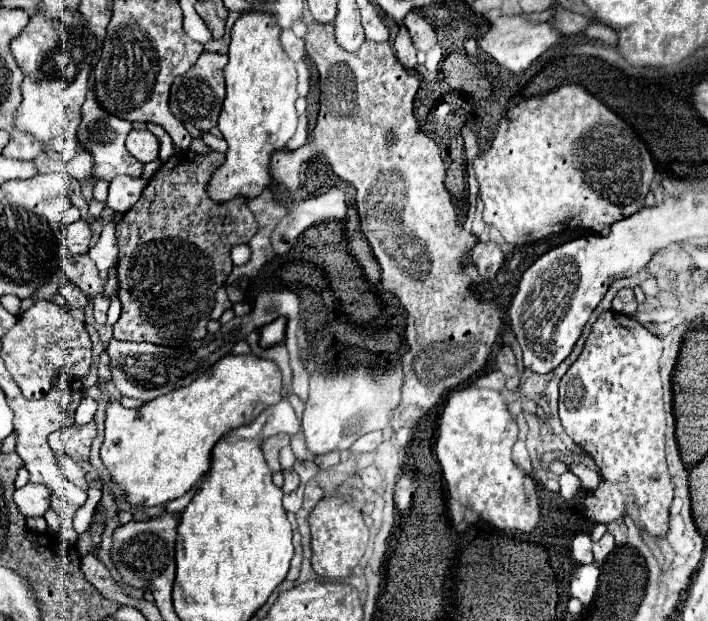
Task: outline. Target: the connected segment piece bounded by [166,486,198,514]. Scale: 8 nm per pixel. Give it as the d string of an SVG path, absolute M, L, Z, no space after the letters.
M194 486L188 494L184 494L182 498L178 498L176 502L168 502L166 504L166 512L174 512L174 514L180 514L186 506L188 506L188 502L190 502L190 498L192 498L192 494L198 490L198 486Z

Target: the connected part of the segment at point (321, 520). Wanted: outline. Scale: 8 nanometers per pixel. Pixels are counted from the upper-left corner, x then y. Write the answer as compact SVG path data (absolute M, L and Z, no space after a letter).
M322 500L308 518L312 532L312 568L322 578L348 578L364 556L368 542L368 528L362 520L360 510L338 502L344 500Z

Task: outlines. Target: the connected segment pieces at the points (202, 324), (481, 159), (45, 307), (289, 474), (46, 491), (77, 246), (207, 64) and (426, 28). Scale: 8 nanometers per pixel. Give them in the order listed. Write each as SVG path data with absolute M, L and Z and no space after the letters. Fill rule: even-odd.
M190 150L174 154L162 168L150 178L140 200L124 214L124 220L116 228L118 236L118 298L122 302L122 316L114 326L116 340L130 342L154 342L164 346L184 346L206 336L206 324L214 308L214 294L226 282L232 270L230 248L234 244L248 242L256 234L256 220L248 210L242 196L216 204L208 196L208 182L216 168L224 162L224 154L212 152L194 156ZM168 280L176 282L168 298Z
M574 84L572 86L561 86L552 91L552 94L546 94L542 98L532 98L532 100L524 102L522 106L518 106L512 114L508 114L500 122L500 126L496 128L496 134L494 134L494 140L492 140L490 148L484 154L478 154L474 158L474 172L476 172L480 196L482 196L482 202L484 202L484 222L498 228L498 232L510 244L526 244L528 240L540 240L540 238L546 238L550 234L562 232L566 228L566 224L574 218L576 218L576 228L600 232L604 226L612 226L614 222L618 222L622 218L628 218L636 210L640 210L640 206L644 204L644 198L650 190L650 184L654 180L652 178L652 156L646 150L644 142L636 136L636 132L628 124L624 124L624 120L620 120L612 110L608 110L600 100L596 100L584 88L574 86Z
M38 300L32 308L22 312L18 324L4 336L2 358L22 394L30 400L38 400L48 394L60 378L74 384L88 374L92 364L92 342L84 322L72 318L68 310L52 300Z
M294 468L284 470L284 486L282 486L282 490L292 492L294 488L298 488L298 484L300 484L300 476L296 474L296 470Z
M26 484L14 492L14 502L24 516L44 516L50 508L52 490L46 484Z
M78 220L74 224L68 224L64 230L66 246L72 254L86 254L90 248L90 224L84 220Z
M202 52L198 62L184 74L178 76L172 84L170 90L170 110L172 114L180 120L180 122L190 122L194 124L198 130L210 130L216 126L220 110L222 110L222 102L226 96L224 90L224 66L228 62L226 54L214 54L214 52Z
M408 12L408 16L404 18L404 26L408 28L412 40L414 40L414 46L418 50L424 50L428 52L434 44L436 44L436 32L434 28L416 12Z

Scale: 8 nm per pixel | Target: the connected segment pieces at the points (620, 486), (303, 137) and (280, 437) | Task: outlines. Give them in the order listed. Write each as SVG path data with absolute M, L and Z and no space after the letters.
M606 310L600 314L600 318L592 324L592 332L586 340L586 346L582 350L582 356L568 368L568 372L564 374L564 378L560 380L560 420L562 420L562 426L564 430L568 432L568 436L582 448L586 450L594 462L598 464L600 468L600 476L602 476L602 484L594 490L594 492L588 492L586 500L578 506L580 514L584 514L586 518L590 518L592 522L612 522L612 520L618 520L620 516L624 514L630 514L632 520L640 526L640 528L646 528L652 536L662 536L668 532L668 508L672 504L672 498L674 498L674 486L670 482L670 474L668 474L668 468L666 468L666 456L664 456L664 432L666 432L666 412L664 412L664 400L662 400L662 380L660 380L660 356L662 356L662 340L654 334L650 334L640 322L636 322L636 318L632 316L626 316L626 314L616 314L612 310Z
M302 116L296 134L294 134L294 136L288 140L288 144L286 144L286 150L296 150L296 148L300 148L306 140L308 140L308 124L306 124L306 116Z
M276 434L276 436L270 436L270 438L266 438L266 440L264 440L262 450L264 450L266 462L268 462L268 466L270 466L270 470L272 470L272 472L276 472L276 470L281 469L278 450L280 450L282 446L288 446L288 444L290 444L290 436L288 436L288 434Z

